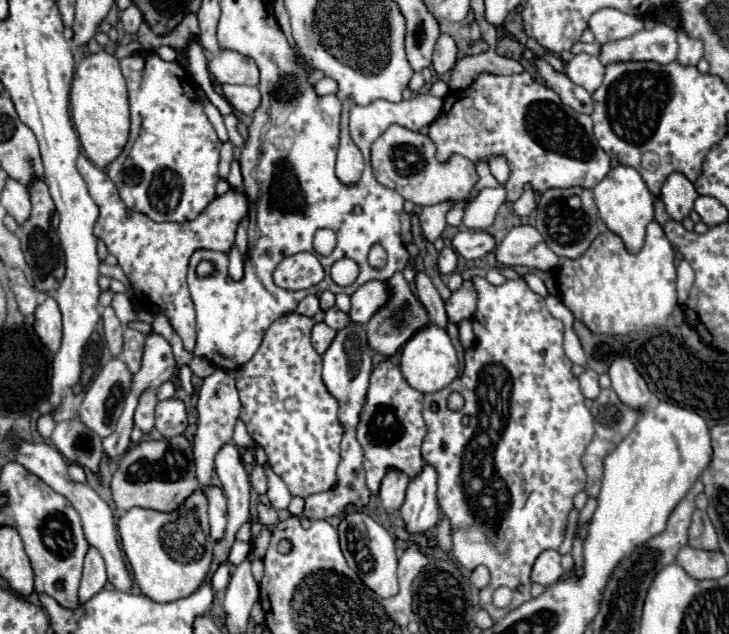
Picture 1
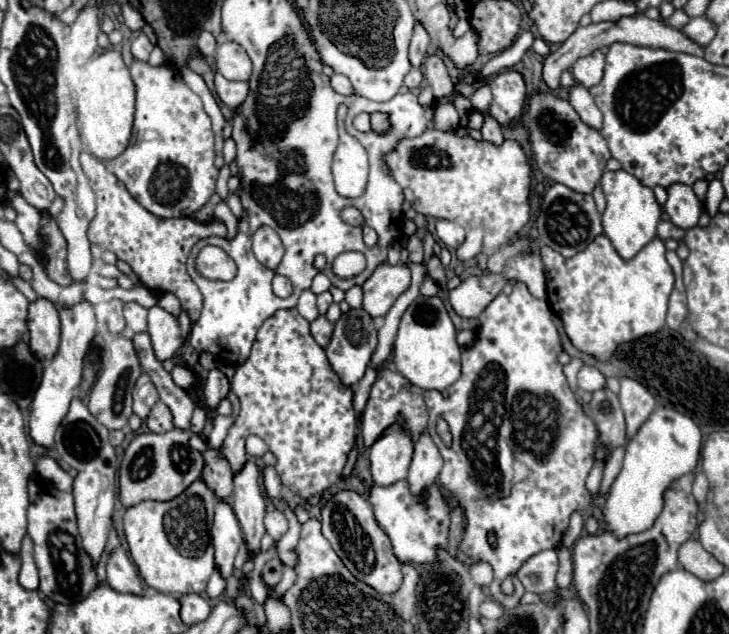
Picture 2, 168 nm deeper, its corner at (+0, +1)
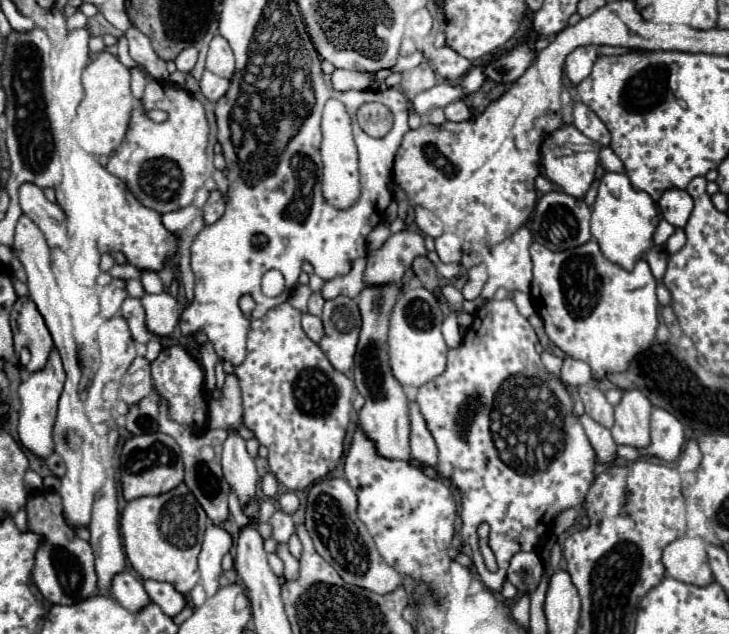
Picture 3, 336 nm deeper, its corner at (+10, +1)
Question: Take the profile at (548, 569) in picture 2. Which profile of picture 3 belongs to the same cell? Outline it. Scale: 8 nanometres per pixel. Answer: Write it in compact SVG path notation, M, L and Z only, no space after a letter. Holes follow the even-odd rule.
M516 552L508 566L508 580L518 592L534 592L544 572L544 564L536 552Z

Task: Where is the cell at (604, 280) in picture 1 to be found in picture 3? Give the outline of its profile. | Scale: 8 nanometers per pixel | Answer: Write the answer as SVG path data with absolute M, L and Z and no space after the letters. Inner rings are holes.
M590 240L566 252L550 252L546 246L534 242L530 246L530 256L534 264L530 296L536 312L544 320L546 334L566 356L588 362L594 380L604 380L610 372L622 372L622 368L626 368L626 364L630 364L630 360L634 360L638 352L650 348L658 328L658 300L656 280L646 260L638 260L634 270L626 272L618 264L604 258L596 240Z

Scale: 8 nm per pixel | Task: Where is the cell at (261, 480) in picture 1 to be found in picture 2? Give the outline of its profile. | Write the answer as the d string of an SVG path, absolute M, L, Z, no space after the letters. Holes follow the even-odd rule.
M266 466L262 470L262 476L264 476L264 488L266 488L266 494L270 498L280 498L280 490L282 490L282 484L280 484L280 478L276 474L276 470L272 466Z

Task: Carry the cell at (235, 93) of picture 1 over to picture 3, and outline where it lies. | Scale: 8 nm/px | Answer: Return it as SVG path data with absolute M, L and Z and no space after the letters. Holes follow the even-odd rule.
M204 70L202 80L200 80L200 88L202 88L202 94L210 102L216 102L218 98L222 98L228 92L228 86L230 86L230 82L226 78L220 78L220 76L212 74L210 70Z

